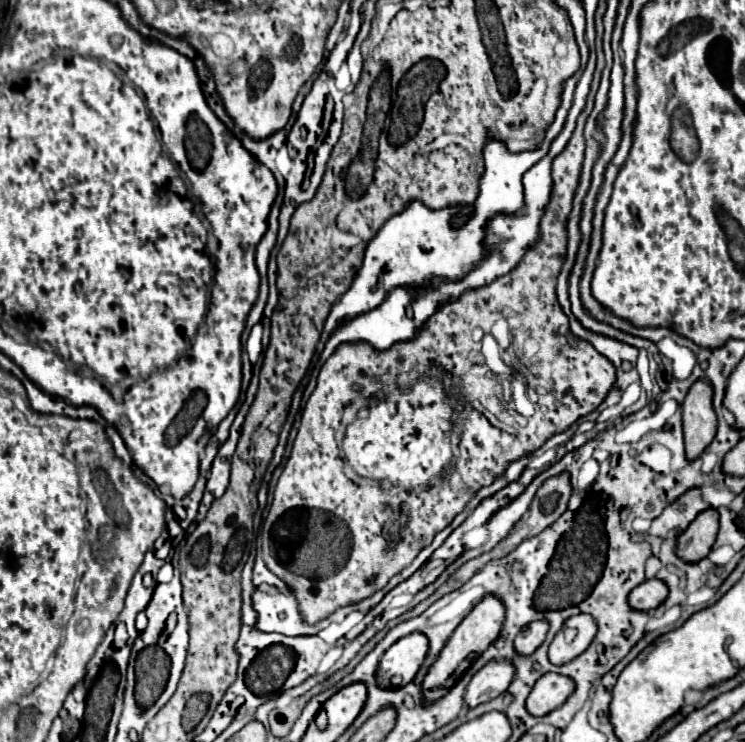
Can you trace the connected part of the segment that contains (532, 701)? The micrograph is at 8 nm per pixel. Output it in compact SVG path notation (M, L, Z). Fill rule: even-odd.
M546 673L542 675L528 699L526 699L526 709L530 715L536 715L536 717L542 717L550 711L554 711L556 707L560 707L574 691L574 681L566 675L558 675L558 673Z

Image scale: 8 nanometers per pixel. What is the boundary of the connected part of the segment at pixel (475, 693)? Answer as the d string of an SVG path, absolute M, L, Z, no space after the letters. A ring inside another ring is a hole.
M494 659L488 661L470 681L464 701L468 707L476 707L486 703L498 695L502 695L516 675L516 667L510 659Z

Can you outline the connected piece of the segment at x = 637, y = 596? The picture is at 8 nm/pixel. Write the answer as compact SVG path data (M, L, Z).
M652 577L632 589L630 605L640 611L650 611L650 609L656 609L666 599L666 595L668 595L666 583L662 583L662 579Z

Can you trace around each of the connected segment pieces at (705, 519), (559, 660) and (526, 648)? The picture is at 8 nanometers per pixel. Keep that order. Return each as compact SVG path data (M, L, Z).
M710 507L702 511L690 523L690 527L680 535L676 549L678 555L688 563L696 563L704 559L714 545L716 533L718 533L718 511Z
M586 613L572 615L556 633L554 641L550 643L550 651L548 651L550 661L554 665L564 665L572 661L574 657L578 657L588 649L596 631L598 627L592 615L586 615Z
M540 619L540 621L534 621L534 623L528 623L516 637L514 641L514 647L520 655L532 655L540 645L542 641L546 639L546 633L548 633L548 623L546 619Z

